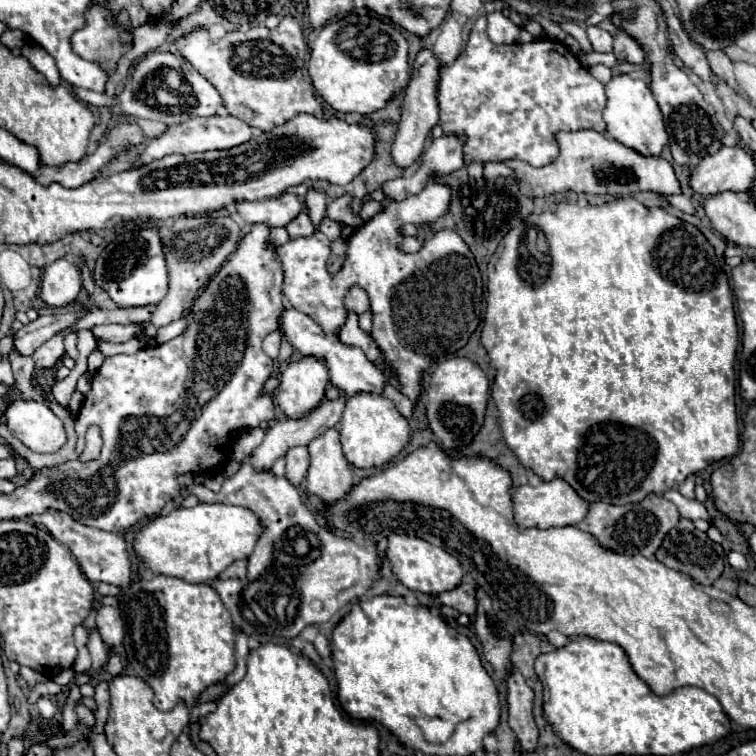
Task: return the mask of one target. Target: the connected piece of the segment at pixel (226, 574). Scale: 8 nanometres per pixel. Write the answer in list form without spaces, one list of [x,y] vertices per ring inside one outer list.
[[[234,561],[218,575],[218,579],[232,579],[232,577],[244,577],[244,575],[246,575],[246,561]]]

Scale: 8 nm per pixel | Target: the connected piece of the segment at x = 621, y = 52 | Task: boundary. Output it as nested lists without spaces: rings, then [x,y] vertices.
[[[620,33],[614,37],[614,55],[620,61],[628,61],[632,65],[642,65],[646,53],[642,51],[642,47],[632,37],[628,37],[626,33]]]

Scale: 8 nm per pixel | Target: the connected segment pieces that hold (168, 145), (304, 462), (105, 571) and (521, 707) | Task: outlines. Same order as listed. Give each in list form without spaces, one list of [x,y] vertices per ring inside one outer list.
[[[194,117],[194,119],[188,119],[186,123],[180,123],[180,125],[172,125],[162,137],[150,141],[144,149],[144,153],[140,155],[140,161],[142,165],[148,165],[156,159],[162,159],[164,155],[172,155],[172,153],[198,153],[198,151],[208,151],[208,149],[230,149],[230,147],[236,147],[240,143],[246,143],[248,139],[252,139],[252,127],[246,125],[244,121],[236,119],[236,117]]]
[[[292,447],[286,453],[286,475],[284,477],[294,487],[300,487],[306,471],[308,471],[308,449],[306,447]]]
[[[44,511],[42,515],[30,515],[28,518],[33,523],[38,523],[42,527],[46,527],[50,531],[50,535],[68,545],[72,555],[76,557],[76,561],[80,563],[84,575],[88,577],[90,583],[112,583],[112,585],[118,585],[118,587],[126,587],[130,583],[130,553],[126,549],[126,541],[122,535],[116,535],[116,533],[110,533],[110,531],[100,531],[100,529],[94,529],[94,527],[88,527],[88,525],[82,525],[82,523],[76,523],[76,519],[72,519],[72,515],[64,513],[64,511]]]
[[[512,669],[506,677],[508,685],[508,711],[510,711],[510,727],[518,737],[518,743],[524,751],[534,751],[538,741],[538,729],[532,717],[532,701],[534,691],[526,685],[520,671]]]

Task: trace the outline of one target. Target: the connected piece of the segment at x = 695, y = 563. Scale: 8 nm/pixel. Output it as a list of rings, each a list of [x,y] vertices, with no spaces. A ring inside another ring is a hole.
[[[680,519],[680,523],[666,535],[664,543],[656,551],[656,559],[660,563],[664,563],[666,567],[674,569],[674,571],[690,575],[700,585],[712,585],[720,577],[720,573],[724,569],[726,553],[724,553],[724,549],[720,545],[710,541],[706,537],[706,533],[702,533],[702,541],[700,541],[700,537],[696,533],[696,527],[694,527],[694,523],[690,519]]]

